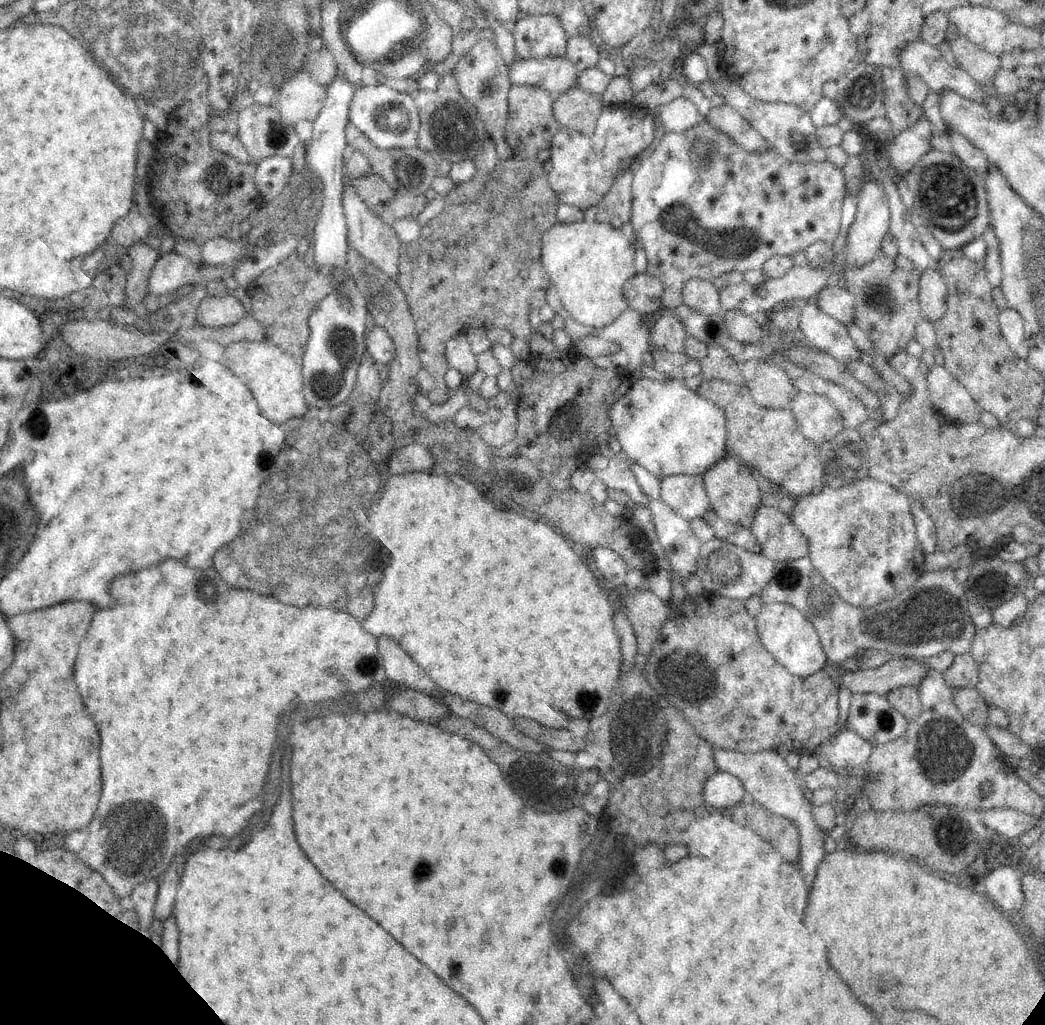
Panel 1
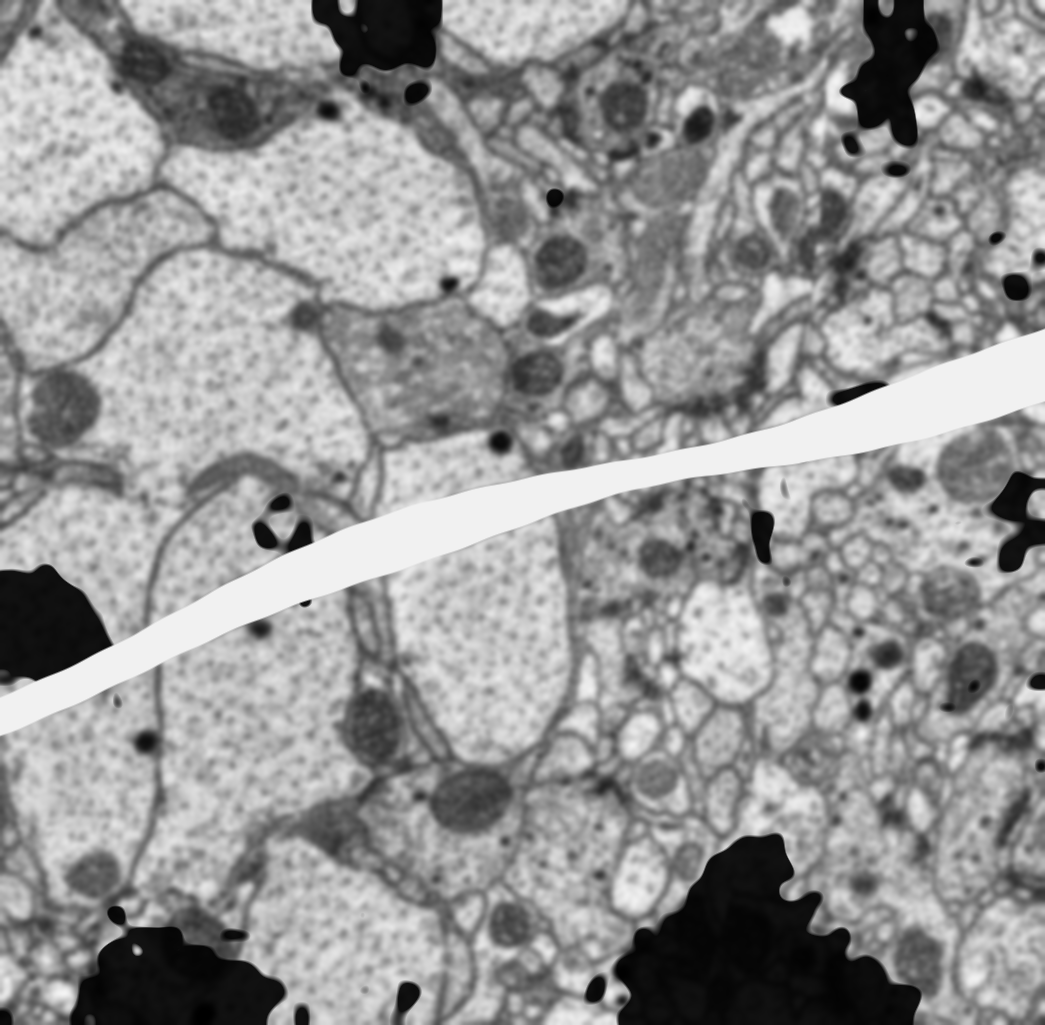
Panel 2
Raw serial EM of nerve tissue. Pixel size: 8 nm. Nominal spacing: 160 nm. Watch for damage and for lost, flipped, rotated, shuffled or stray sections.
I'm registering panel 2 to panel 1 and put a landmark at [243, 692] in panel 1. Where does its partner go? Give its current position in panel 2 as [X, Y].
[243, 397]

